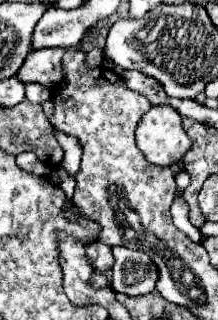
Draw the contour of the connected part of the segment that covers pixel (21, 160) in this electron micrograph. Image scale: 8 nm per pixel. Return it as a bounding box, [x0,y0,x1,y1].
[16,152,49,176]

